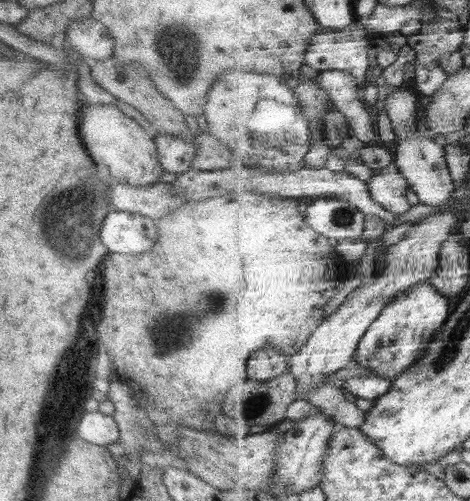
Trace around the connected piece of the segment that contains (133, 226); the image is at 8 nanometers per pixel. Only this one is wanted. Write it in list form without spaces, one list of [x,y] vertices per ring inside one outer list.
[[[108,210],[98,237],[110,255],[140,255],[154,245],[158,232],[152,219],[126,211]]]

